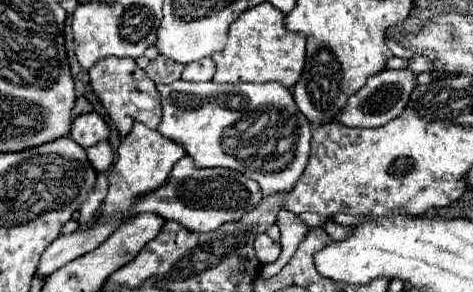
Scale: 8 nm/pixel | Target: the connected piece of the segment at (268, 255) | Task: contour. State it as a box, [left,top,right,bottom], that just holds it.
[255,234,281,264]

